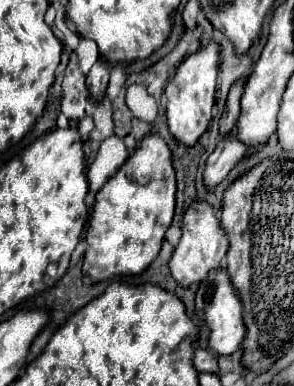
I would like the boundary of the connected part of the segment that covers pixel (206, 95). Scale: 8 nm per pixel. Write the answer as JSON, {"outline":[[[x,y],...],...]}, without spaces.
{"outline":[[[210,42],[206,48],[200,48],[198,52],[194,52],[192,56],[188,56],[176,70],[176,76],[168,82],[166,86],[166,116],[168,116],[168,128],[174,134],[174,138],[178,142],[182,142],[184,146],[194,146],[198,142],[198,138],[208,130],[210,122],[212,122],[212,108],[216,102],[216,76],[218,76],[218,46],[214,42]]]}

